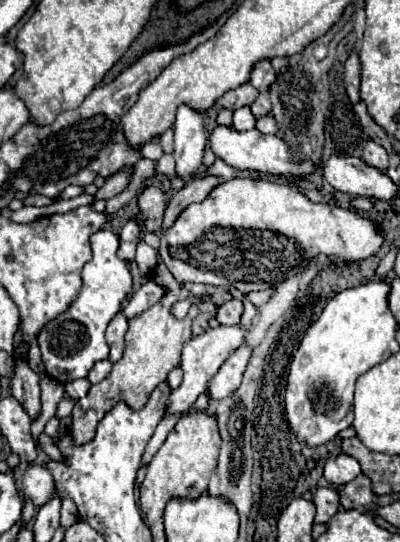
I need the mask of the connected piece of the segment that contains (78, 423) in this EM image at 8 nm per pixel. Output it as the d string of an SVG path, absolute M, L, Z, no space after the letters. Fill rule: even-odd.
M158 264L150 276L156 284L160 284L164 288L164 296L160 302L156 302L152 308L148 308L146 312L142 312L136 320L130 322L130 328L126 332L126 350L124 356L112 366L109 378L106 377L102 382L90 386L88 390L88 406L90 408L76 408L74 412L74 420L72 420L72 436L76 440L76 444L84 444L88 440L92 440L92 436L96 434L96 426L98 422L120 402L124 400L130 408L138 410L142 408L152 390L166 380L168 372L172 368L176 368L180 364L180 352L184 342L188 340L188 336L200 334L208 328L208 320L214 318L216 308L226 302L230 296L226 290L222 288L214 288L214 286L202 286L202 284L192 284L192 282L178 282L170 270L164 264ZM188 296L212 296L210 302L206 304L194 304L190 308L190 312L186 314L186 318L178 320L172 316L172 306Z

